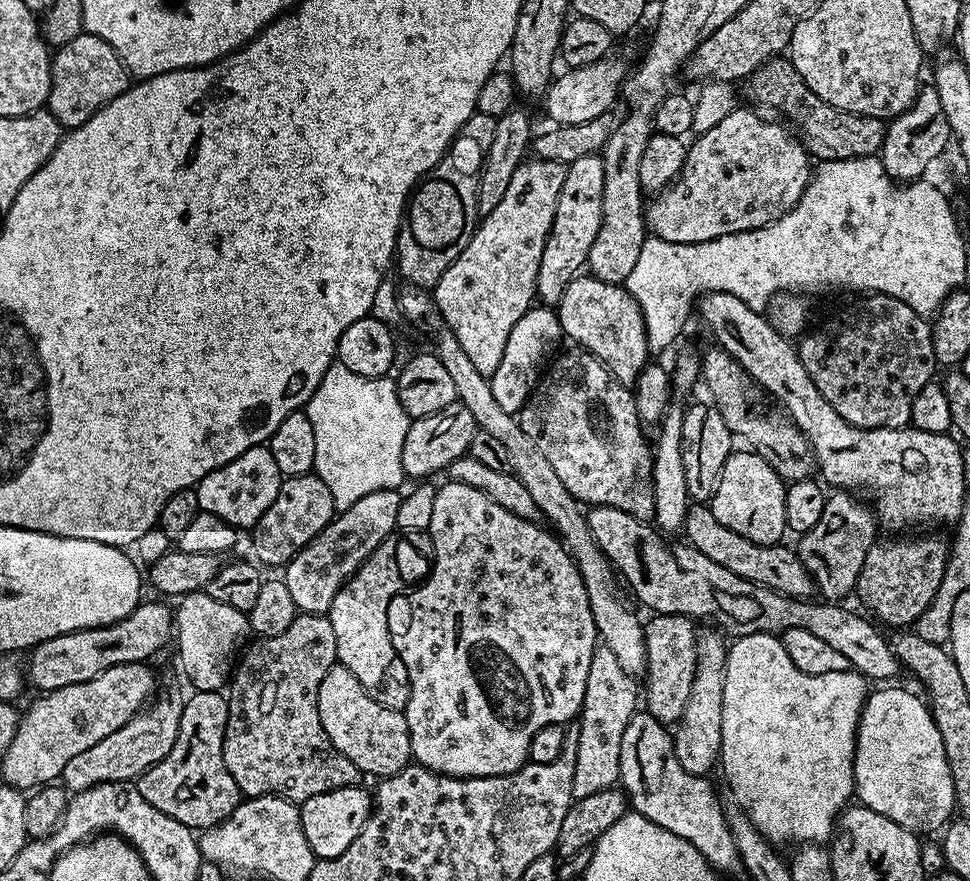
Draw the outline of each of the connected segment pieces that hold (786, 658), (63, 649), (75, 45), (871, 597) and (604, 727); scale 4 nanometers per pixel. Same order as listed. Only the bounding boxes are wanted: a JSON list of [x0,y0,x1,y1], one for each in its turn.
[[718,632,869,846],[26,602,174,694],[46,31,130,130],[855,534,949,630],[572,646,638,800]]

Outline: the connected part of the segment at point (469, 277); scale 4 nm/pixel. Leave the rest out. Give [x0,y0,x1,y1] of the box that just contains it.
[434,159,566,377]

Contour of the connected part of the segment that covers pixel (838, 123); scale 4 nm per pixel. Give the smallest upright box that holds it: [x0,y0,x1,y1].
[744,57,887,161]

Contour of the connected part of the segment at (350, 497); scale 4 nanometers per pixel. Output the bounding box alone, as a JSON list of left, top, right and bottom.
[306,362,410,513]

